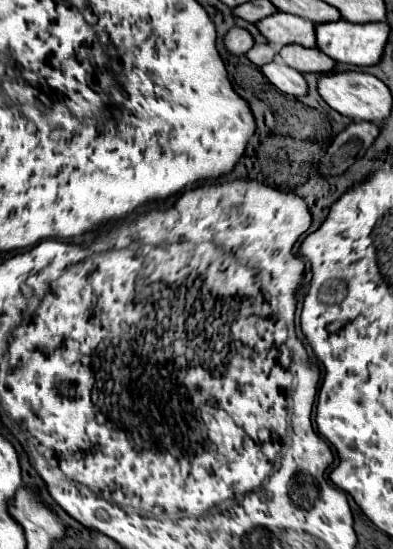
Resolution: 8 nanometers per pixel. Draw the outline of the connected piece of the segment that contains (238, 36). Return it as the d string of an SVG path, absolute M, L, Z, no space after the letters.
M231 28L225 36L225 46L231 54L247 54L253 48L255 40L245 28Z

